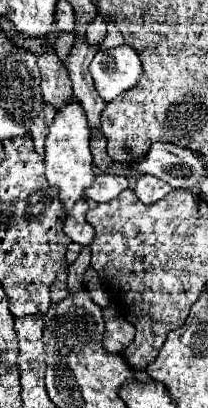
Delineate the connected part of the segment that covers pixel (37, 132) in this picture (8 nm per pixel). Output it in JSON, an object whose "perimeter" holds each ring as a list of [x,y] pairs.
{"perimeter":[[[43,107],[43,113],[33,121],[33,127],[31,127],[31,137],[33,137],[33,143],[35,143],[35,151],[41,157],[45,153],[45,135],[49,131],[49,125],[53,123],[53,117],[55,117],[53,107]]]}

